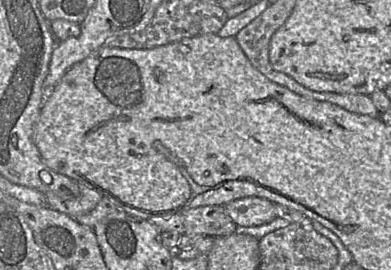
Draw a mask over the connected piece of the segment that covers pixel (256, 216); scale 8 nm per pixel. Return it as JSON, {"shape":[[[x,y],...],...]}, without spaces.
{"shape":[[[245,197],[230,201],[225,209],[237,226],[259,226],[278,217],[275,203],[261,197]]]}

